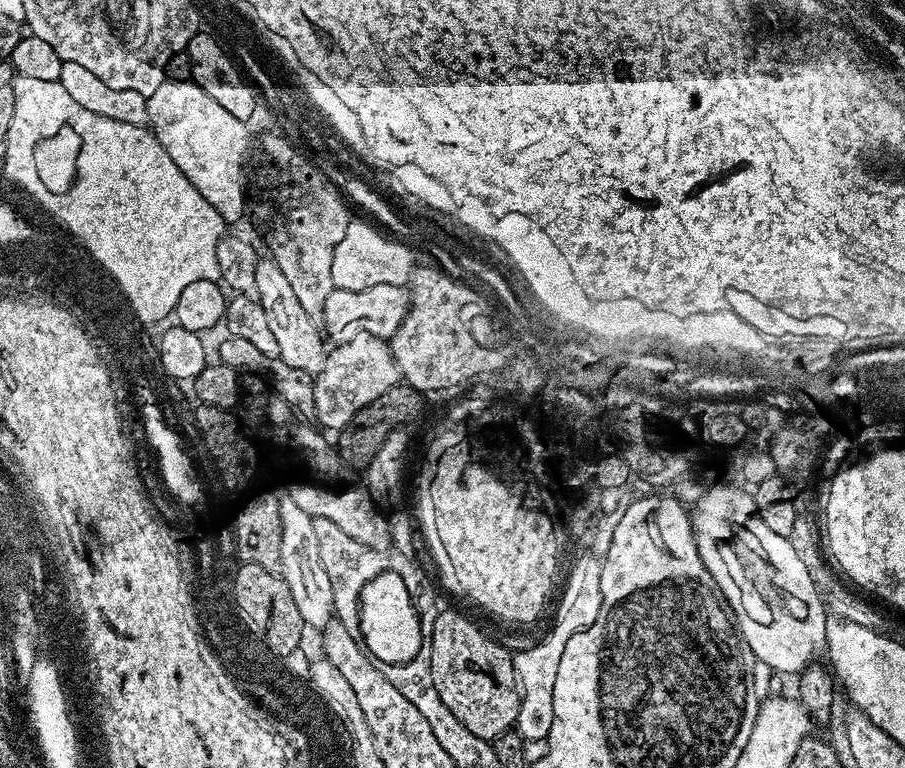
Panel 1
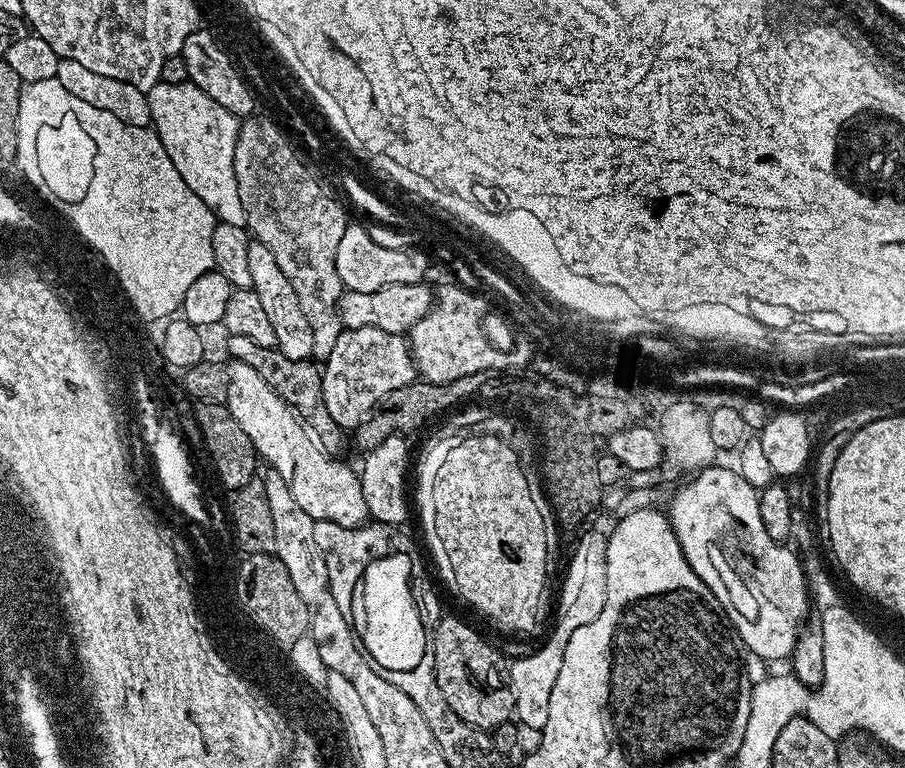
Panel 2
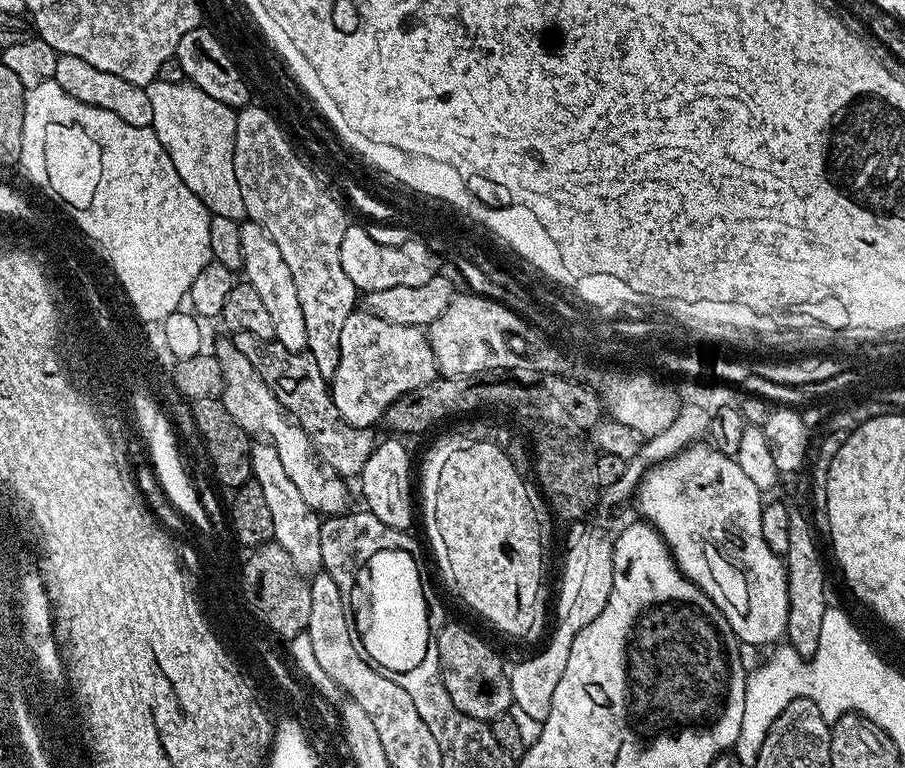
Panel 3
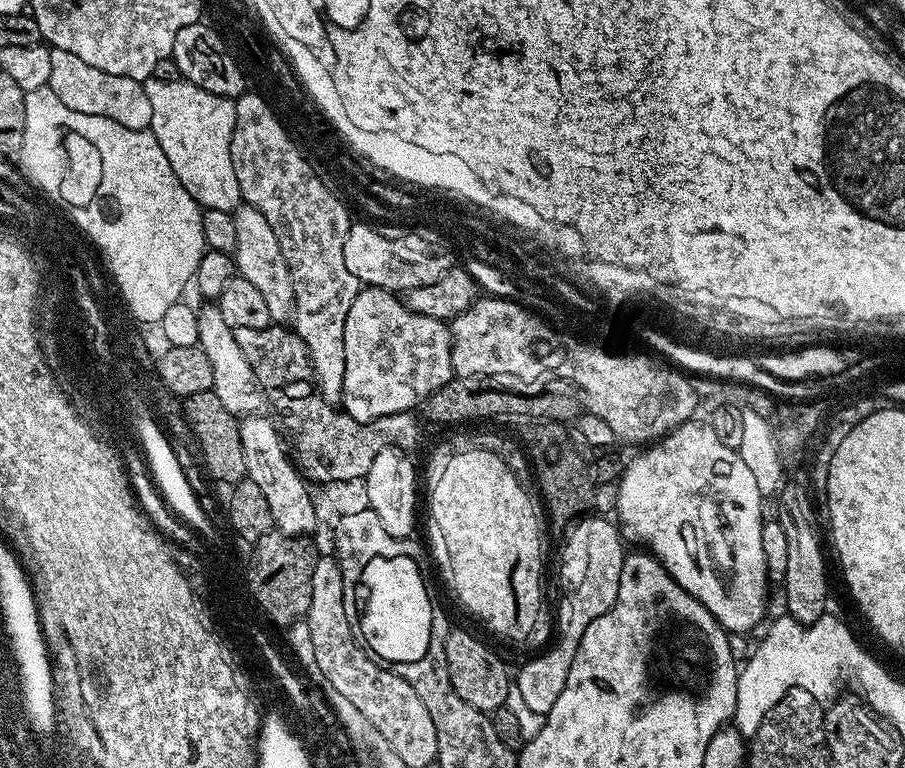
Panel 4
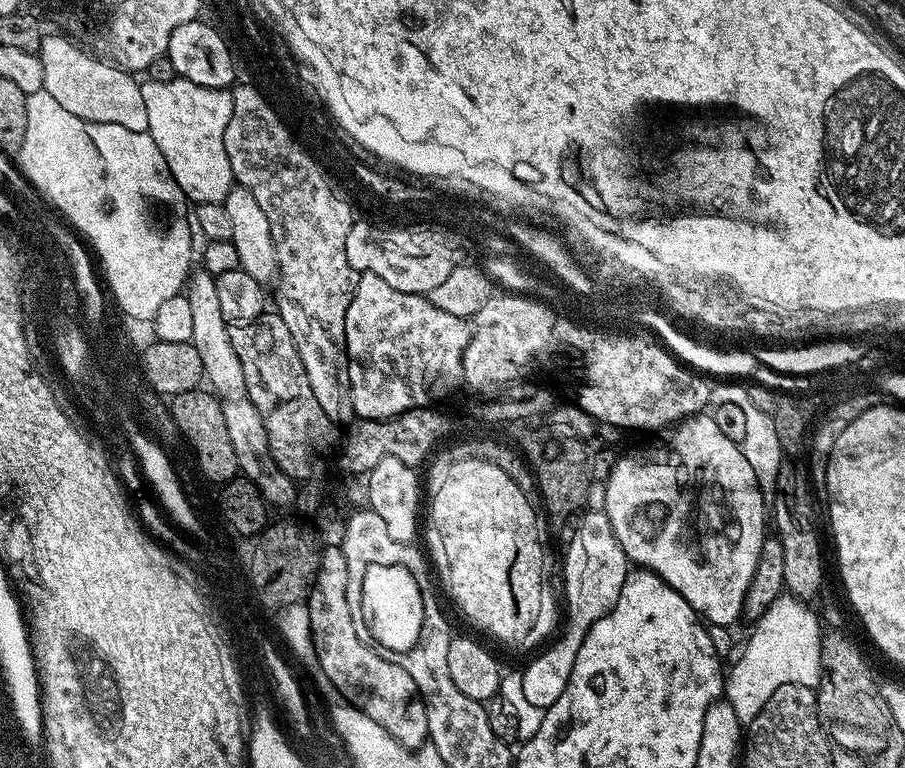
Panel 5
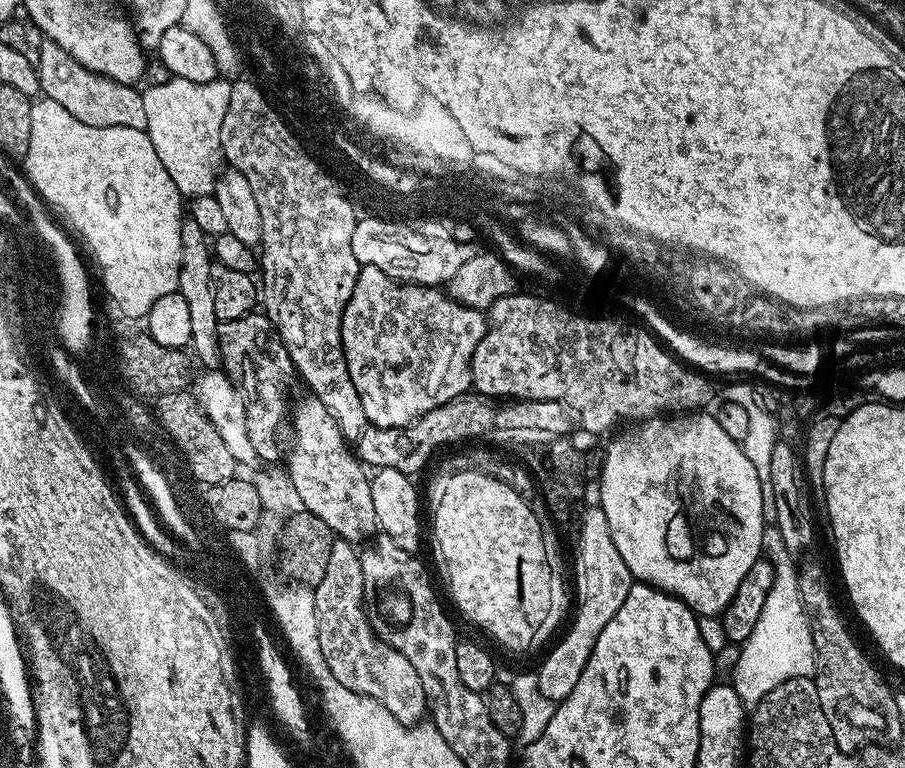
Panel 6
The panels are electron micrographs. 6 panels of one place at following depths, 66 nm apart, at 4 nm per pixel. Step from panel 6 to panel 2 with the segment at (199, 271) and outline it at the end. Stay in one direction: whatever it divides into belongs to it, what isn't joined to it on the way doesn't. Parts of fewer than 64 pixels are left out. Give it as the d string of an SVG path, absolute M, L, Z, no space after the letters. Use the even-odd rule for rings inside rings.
M229 359L226 403L230 414L242 426L250 442L254 442L256 455L268 463L271 471L282 474L282 482L290 486L294 502L314 521L325 520L343 528L361 527L369 519L366 497L362 494L362 482L357 469L343 464L324 447L324 438L276 393L274 386L246 362Z

